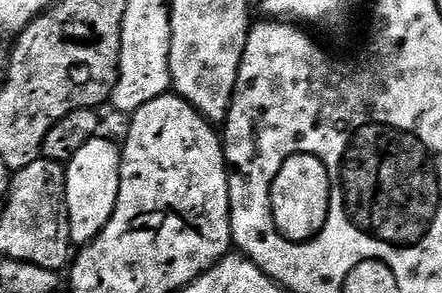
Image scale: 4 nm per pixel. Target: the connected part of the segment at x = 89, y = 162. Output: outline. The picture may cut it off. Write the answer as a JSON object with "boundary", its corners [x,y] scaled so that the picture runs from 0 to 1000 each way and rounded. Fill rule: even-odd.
{"boundary":[[[238,468],[195,481],[176,522],[154,546],[149,580],[149,686],[158,741],[158,809],[165,833],[188,836],[204,826],[249,754],[267,686],[271,628],[271,502]]]}

